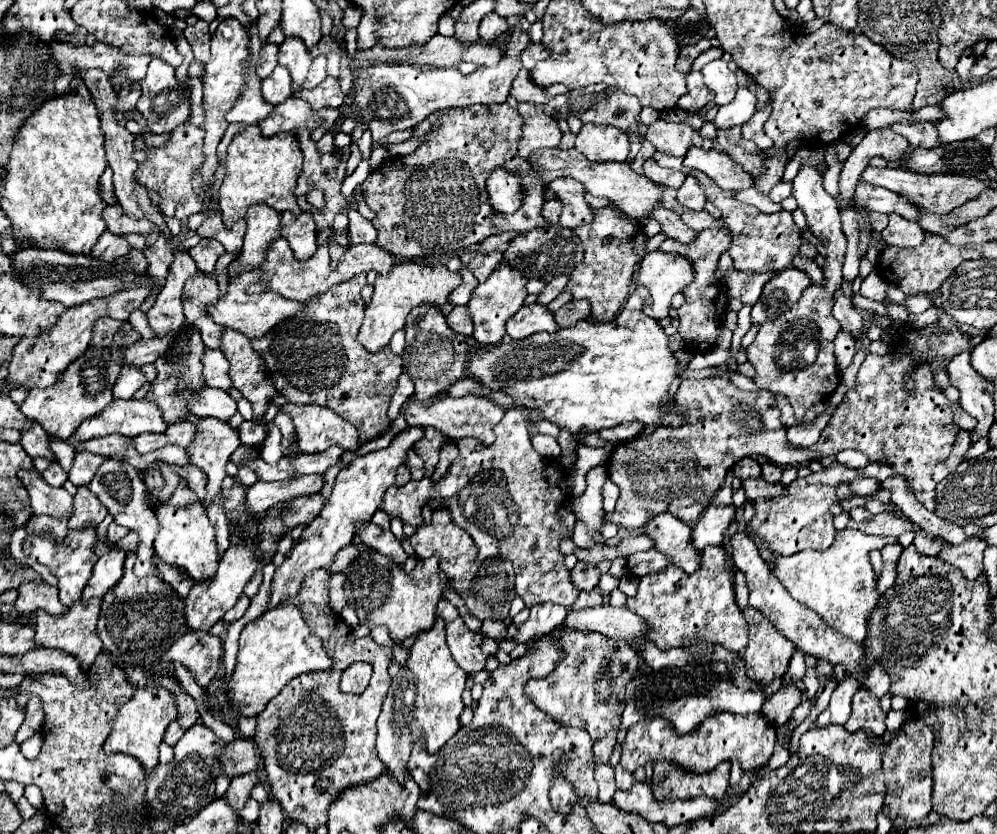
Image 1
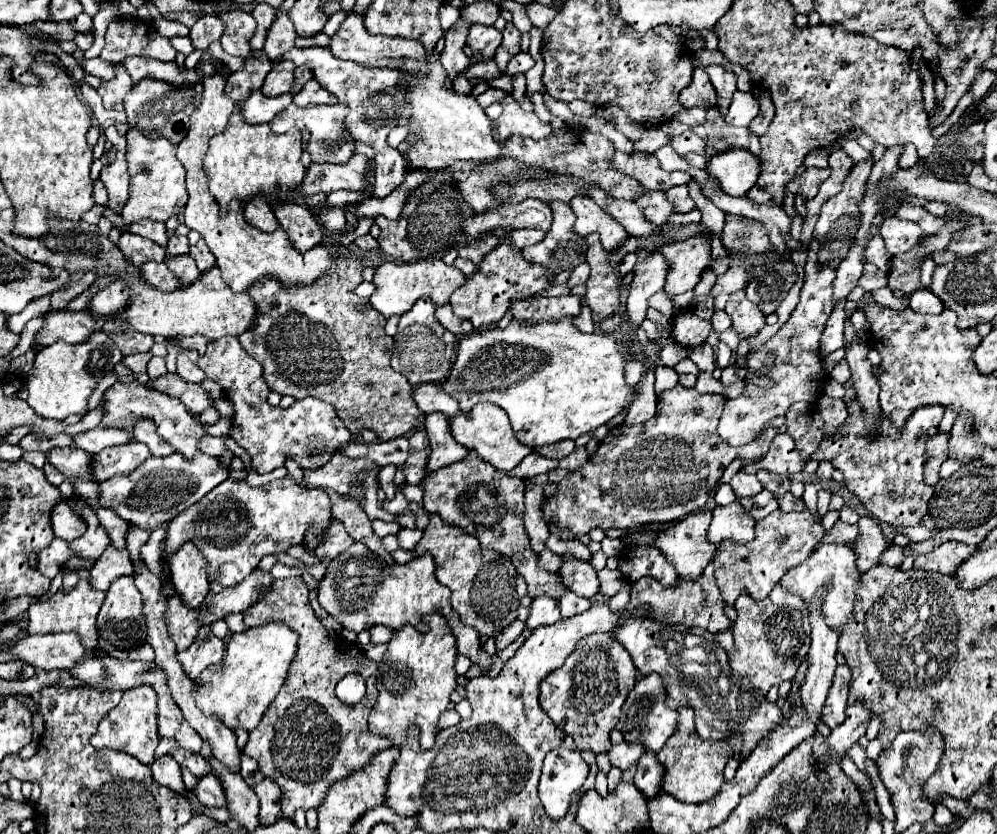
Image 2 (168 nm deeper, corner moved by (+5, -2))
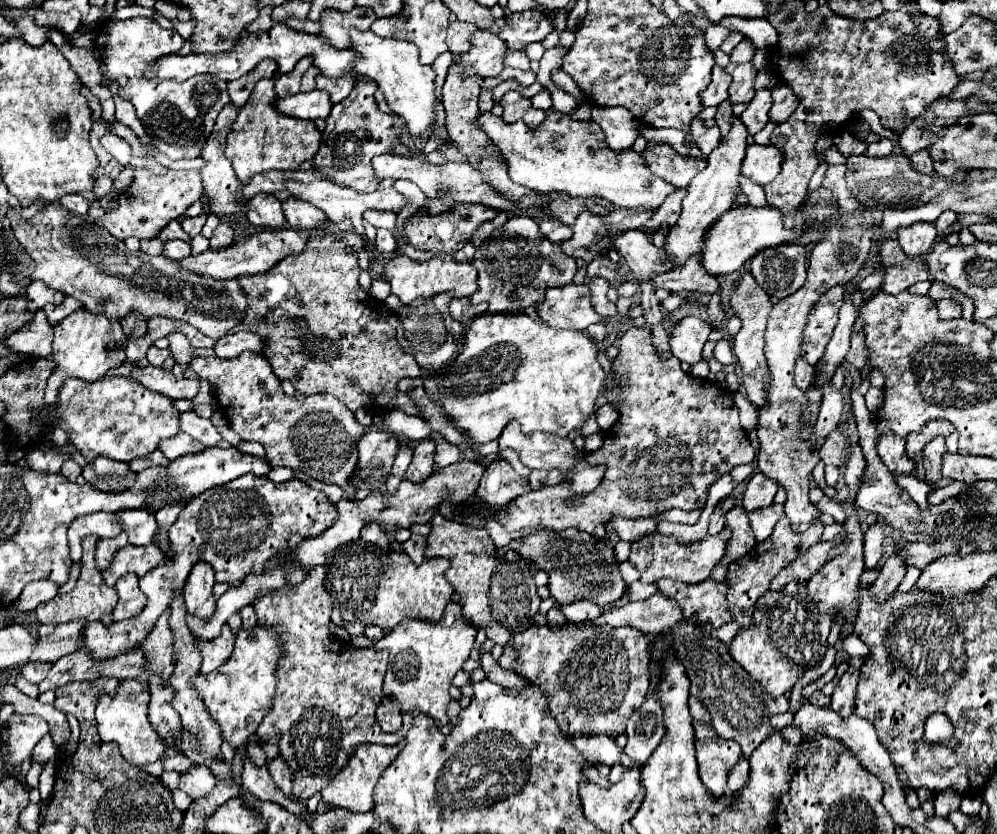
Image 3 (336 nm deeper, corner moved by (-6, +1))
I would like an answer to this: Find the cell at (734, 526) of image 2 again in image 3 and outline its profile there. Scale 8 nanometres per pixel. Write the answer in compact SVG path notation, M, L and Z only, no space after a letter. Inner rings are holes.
M773 503L773 505L765 507L765 509L759 509L759 511L749 513L755 539L757 539L757 541L765 541L765 539L773 533L773 527L777 525L777 521L779 521L783 515L785 515L783 505L777 505L777 503Z

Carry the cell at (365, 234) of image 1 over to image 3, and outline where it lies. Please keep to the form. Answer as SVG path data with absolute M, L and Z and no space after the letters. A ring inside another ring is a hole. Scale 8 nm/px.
M377 229L375 247L377 247L379 253L391 253L395 249L395 237L393 237L393 233L387 231L387 229Z

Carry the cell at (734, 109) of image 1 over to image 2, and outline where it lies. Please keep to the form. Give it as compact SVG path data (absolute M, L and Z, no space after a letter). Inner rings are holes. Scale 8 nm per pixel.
M736 90L726 114L726 122L730 126L748 126L756 114L758 114L758 100L750 92Z

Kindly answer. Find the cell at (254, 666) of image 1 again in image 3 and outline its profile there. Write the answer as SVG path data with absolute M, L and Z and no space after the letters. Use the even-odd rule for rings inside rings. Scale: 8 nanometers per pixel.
M271 627L241 629L235 637L235 649L231 659L209 675L198 673L193 677L193 685L205 703L211 719L219 725L223 741L231 747L243 745L259 727L263 717L273 707L277 675L275 667L279 661L279 637Z

